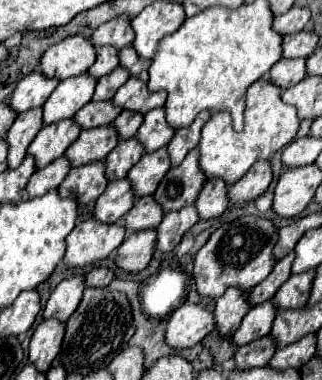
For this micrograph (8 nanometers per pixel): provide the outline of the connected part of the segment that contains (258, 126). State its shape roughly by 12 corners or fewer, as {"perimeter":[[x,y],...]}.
{"perimeter":[[268,78],[246,92],[244,130],[214,114],[202,128],[208,178],[238,182],[290,144],[294,106]]}

